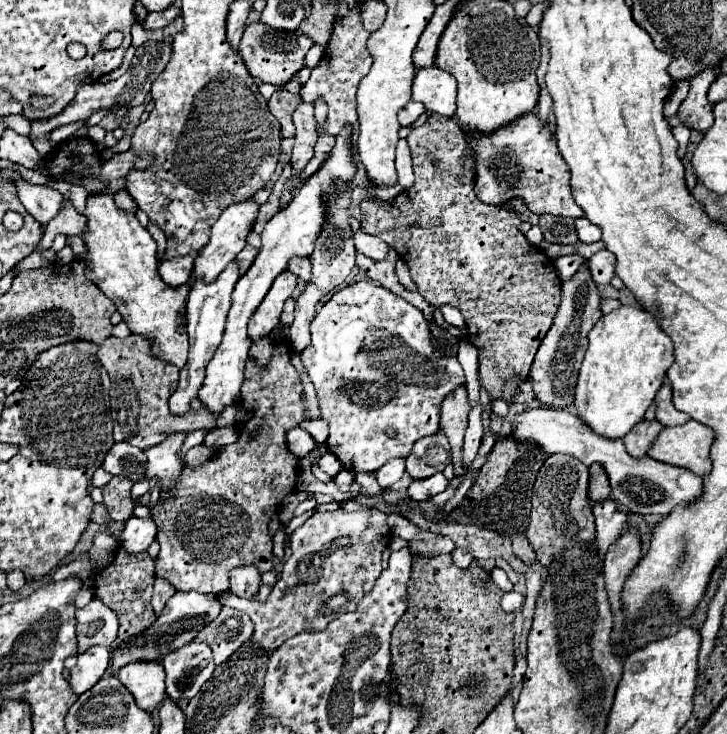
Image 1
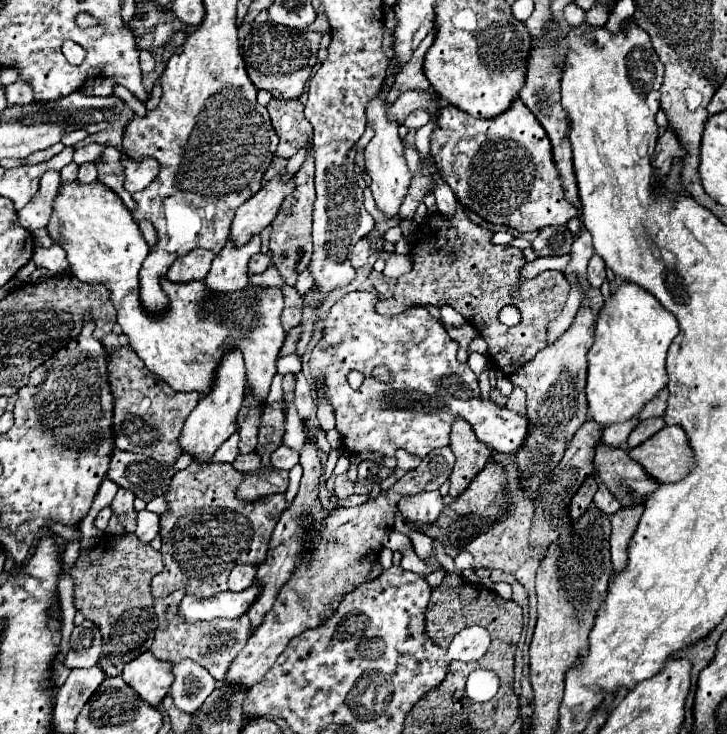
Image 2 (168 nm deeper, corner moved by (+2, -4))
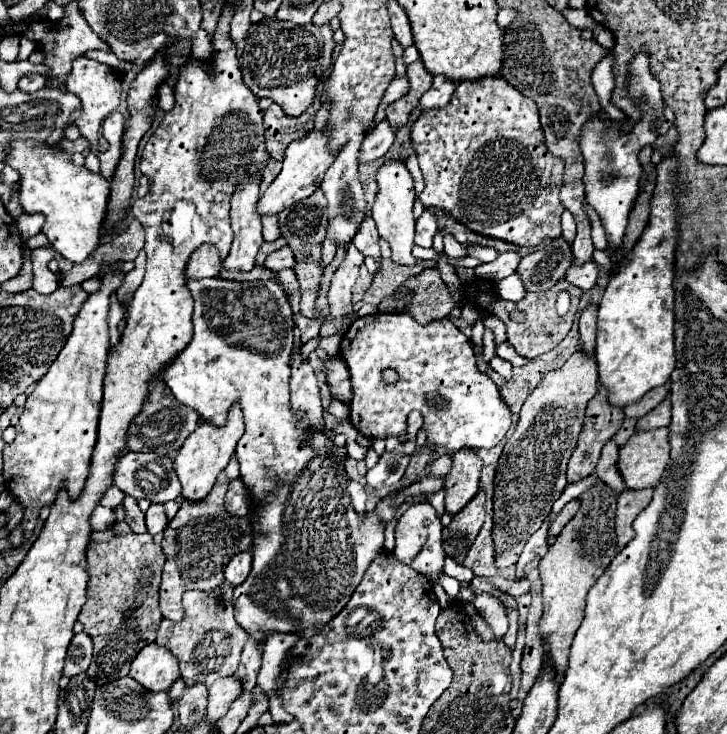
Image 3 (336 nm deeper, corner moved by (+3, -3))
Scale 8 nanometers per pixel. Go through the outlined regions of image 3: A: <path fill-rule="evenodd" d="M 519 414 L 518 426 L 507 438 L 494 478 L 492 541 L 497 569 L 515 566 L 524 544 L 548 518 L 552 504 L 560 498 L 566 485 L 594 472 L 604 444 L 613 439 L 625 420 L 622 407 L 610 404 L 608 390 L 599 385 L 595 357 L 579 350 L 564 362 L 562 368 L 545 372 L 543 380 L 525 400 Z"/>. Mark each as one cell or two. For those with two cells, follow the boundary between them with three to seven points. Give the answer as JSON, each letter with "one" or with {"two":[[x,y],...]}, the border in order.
{"A":{"two":[[599,385],[595,394],[586,404],[578,441],[567,463],[566,480],[569,483]]}}

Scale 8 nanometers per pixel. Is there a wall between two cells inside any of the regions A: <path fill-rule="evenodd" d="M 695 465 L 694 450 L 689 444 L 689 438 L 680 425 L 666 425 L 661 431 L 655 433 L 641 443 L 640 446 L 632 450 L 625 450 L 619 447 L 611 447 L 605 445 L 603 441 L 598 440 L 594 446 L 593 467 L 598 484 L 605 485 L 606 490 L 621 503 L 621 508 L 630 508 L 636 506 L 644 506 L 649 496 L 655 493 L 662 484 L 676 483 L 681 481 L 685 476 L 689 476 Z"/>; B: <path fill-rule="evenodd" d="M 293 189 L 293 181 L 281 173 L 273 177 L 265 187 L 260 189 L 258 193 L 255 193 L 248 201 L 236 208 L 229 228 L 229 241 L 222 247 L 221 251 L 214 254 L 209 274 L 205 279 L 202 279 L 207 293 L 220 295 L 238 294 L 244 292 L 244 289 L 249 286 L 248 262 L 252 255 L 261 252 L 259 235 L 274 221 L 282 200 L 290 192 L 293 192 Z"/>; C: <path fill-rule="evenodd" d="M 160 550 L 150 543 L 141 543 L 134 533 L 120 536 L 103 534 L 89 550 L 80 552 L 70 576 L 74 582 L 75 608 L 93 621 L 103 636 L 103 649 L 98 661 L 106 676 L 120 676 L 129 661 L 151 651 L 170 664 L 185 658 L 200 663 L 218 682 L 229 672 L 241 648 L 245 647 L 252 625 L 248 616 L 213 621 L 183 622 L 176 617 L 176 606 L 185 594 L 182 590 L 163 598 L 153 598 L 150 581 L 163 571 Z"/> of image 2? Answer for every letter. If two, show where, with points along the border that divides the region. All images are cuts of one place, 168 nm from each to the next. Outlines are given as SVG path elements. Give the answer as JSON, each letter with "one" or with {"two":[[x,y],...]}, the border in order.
{"A":{"two":[[628,450],[628,454],[632,458],[651,476],[662,483]]},"B":{"two":[[258,236],[254,236],[240,247],[236,247],[229,241]]},"C":{"two":[[154,598],[152,606],[157,624],[154,629],[150,650]]}}

